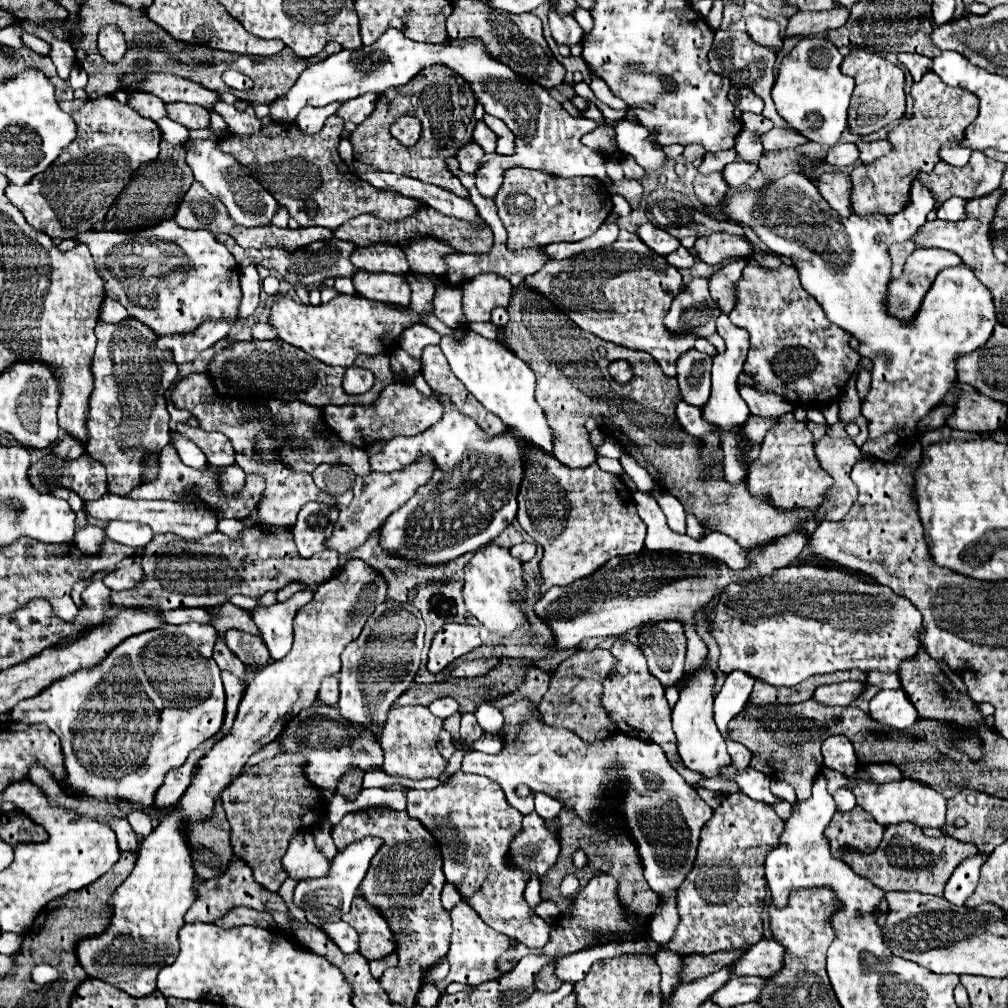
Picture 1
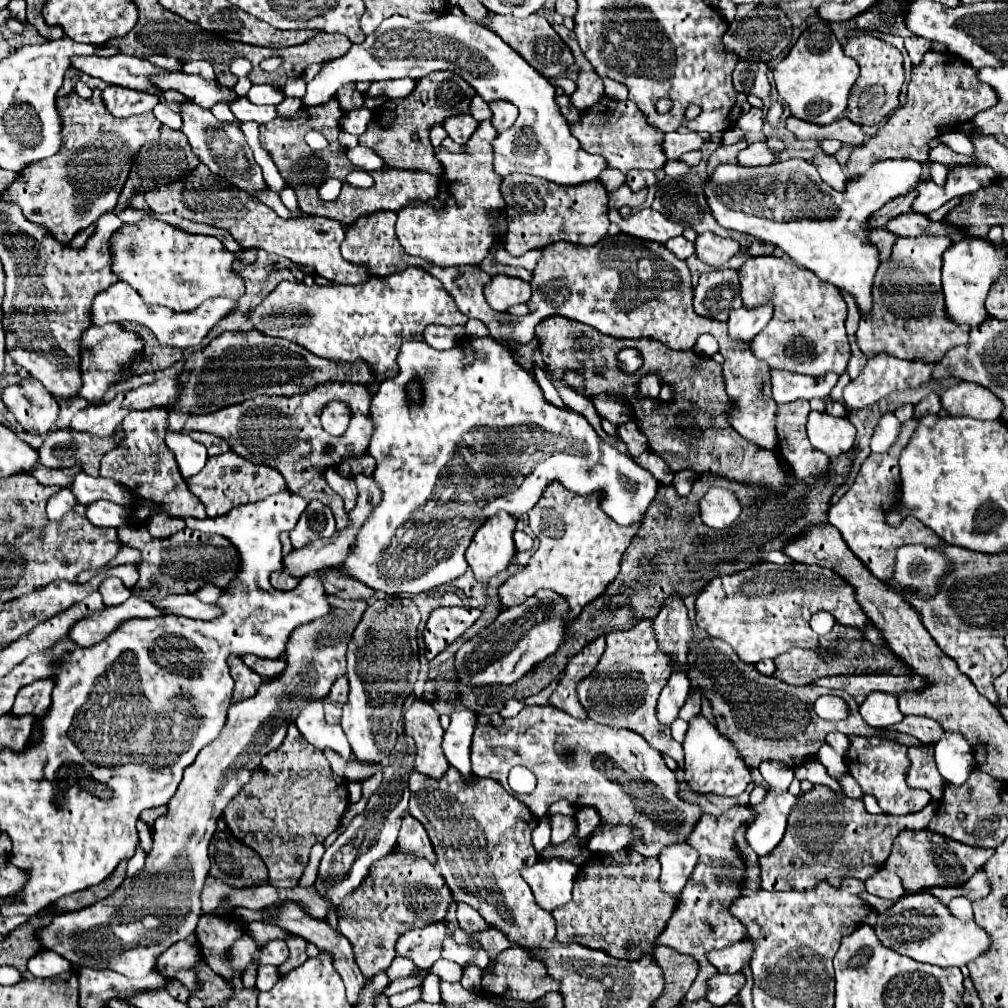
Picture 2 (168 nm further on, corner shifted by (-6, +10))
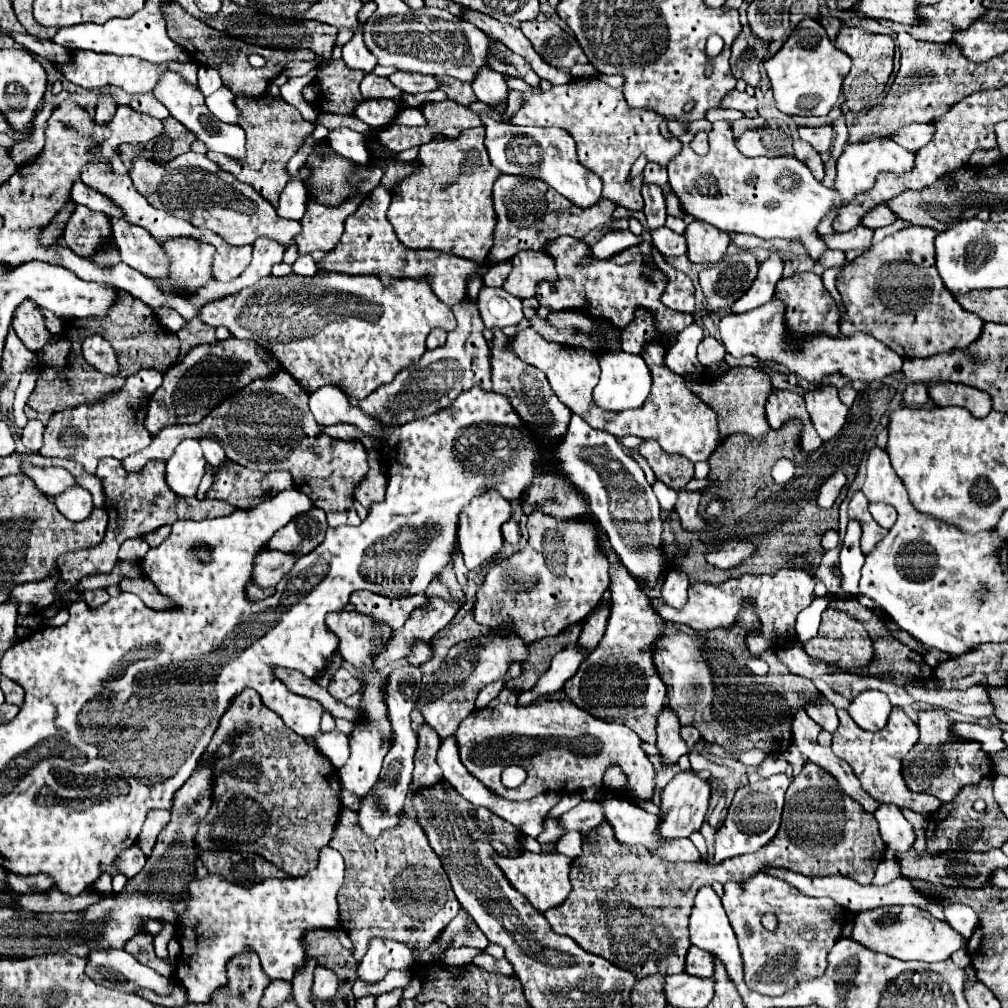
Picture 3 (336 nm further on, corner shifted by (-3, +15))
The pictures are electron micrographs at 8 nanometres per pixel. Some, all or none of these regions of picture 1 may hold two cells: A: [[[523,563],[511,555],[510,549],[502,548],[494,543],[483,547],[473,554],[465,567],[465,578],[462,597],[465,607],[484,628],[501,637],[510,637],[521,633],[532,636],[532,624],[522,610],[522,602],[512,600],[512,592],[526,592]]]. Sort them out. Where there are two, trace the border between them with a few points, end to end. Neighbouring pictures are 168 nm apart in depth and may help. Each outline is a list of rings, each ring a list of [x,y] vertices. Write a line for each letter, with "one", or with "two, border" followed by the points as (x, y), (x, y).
A: one

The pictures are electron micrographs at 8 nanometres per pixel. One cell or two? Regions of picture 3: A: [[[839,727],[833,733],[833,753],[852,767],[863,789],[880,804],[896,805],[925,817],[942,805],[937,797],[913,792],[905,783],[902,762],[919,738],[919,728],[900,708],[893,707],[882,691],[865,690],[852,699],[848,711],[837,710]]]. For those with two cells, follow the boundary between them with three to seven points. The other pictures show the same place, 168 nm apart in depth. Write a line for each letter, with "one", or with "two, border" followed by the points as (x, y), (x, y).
A: two, border (894, 707), (886, 723), (875, 731), (860, 728), (849, 716), (848, 711)

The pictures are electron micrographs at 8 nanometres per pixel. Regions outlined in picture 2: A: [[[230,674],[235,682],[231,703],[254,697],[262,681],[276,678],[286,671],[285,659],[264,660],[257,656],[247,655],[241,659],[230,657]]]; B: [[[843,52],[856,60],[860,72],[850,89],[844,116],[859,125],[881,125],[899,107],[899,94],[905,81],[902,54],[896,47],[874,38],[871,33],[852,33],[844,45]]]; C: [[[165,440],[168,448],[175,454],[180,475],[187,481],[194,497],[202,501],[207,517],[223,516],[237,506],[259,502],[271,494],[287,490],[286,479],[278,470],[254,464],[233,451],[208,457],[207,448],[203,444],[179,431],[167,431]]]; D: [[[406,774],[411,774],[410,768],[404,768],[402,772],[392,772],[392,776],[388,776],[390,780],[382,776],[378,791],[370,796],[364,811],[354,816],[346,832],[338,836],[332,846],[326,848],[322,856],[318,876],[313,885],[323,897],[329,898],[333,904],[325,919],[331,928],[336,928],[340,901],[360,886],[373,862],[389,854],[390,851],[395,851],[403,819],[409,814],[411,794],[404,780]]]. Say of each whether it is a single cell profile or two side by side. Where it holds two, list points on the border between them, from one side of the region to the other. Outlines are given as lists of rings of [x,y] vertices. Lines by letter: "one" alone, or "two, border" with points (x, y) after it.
A: two, border (243, 659), (252, 669), (263, 680)
B: one
C: two, border (208, 457), (201, 470), (187, 481)
D: one

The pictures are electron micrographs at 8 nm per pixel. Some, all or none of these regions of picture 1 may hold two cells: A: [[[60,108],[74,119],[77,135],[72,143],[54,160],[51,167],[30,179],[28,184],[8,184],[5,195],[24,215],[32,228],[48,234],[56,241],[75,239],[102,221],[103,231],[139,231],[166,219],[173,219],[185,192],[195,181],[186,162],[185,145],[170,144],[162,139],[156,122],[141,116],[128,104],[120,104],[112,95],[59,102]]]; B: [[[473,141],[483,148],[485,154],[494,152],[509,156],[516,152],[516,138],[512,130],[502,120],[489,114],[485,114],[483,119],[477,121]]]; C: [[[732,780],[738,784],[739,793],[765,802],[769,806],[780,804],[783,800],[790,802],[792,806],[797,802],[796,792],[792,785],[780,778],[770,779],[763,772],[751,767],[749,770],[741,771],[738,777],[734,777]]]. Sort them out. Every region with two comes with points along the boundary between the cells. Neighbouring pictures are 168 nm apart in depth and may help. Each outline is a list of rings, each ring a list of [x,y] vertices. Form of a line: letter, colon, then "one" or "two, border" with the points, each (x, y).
A: two, border (162, 139), (158, 145), (158, 155), (153, 160), (145, 162), (131, 176), (102, 221)
B: two, border (483, 119), (496, 137), (496, 152)
C: two, border (771, 779), (768, 785), (769, 789), (783, 799)

